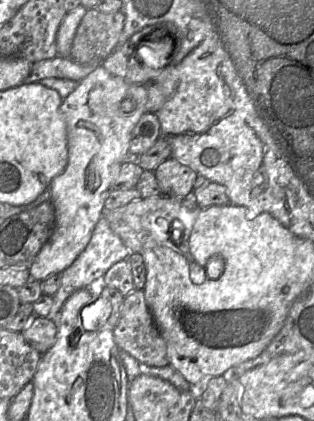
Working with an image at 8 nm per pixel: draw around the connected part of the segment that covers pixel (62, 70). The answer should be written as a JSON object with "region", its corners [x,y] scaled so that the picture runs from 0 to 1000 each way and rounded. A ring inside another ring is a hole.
{"region":[[[178,133],[105,150],[99,173],[76,197],[121,195],[140,185],[194,185],[255,195],[312,154],[315,150],[261,154],[226,138]]]}

